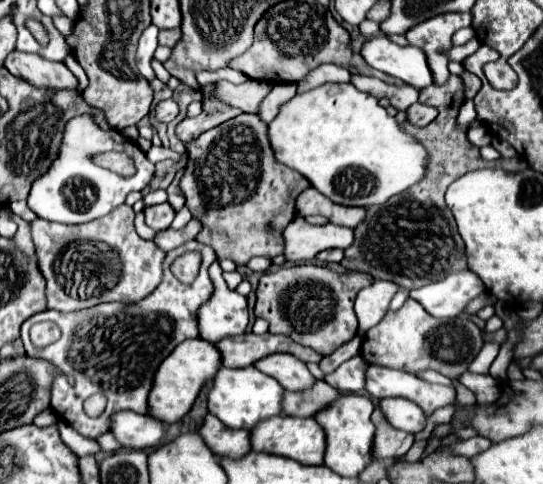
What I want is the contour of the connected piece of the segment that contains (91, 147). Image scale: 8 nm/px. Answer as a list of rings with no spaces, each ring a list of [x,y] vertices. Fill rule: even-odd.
[[[80,115],[72,121],[68,121],[68,127],[64,129],[64,141],[60,155],[56,163],[52,163],[50,171],[36,179],[32,185],[32,191],[28,195],[28,207],[46,221],[58,221],[66,225],[78,225],[88,223],[94,219],[100,219],[120,207],[126,201],[126,195],[132,191],[142,191],[148,187],[156,173],[154,163],[148,161],[146,153],[130,139],[126,139],[120,131],[108,129],[102,131],[88,115]],[[102,151],[122,151],[128,157],[132,157],[136,173],[132,177],[122,177],[110,169],[98,167],[92,163],[94,153]]]

